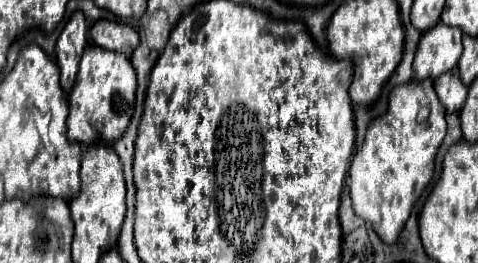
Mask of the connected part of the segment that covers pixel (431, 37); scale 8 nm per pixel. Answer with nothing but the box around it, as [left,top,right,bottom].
[414,23,462,81]

